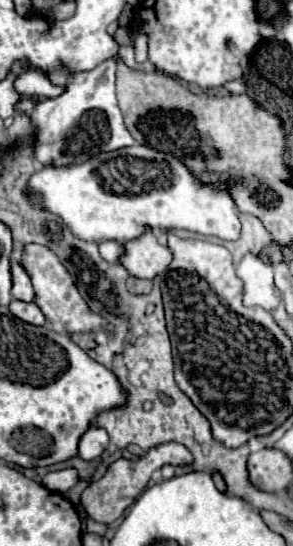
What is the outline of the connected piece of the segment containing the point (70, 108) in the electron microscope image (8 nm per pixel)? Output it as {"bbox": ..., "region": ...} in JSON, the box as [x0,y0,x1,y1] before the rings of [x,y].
{"bbox":[16,58,134,164],"region":[[[110,58],[98,64],[90,72],[78,72],[66,84],[66,92],[58,98],[50,98],[46,102],[22,100],[16,110],[26,112],[36,128],[34,142],[34,158],[42,164],[80,164],[88,158],[110,152],[118,148],[126,148],[134,144],[128,128],[124,126],[122,112],[114,94],[114,74],[116,74],[116,58]]]}

